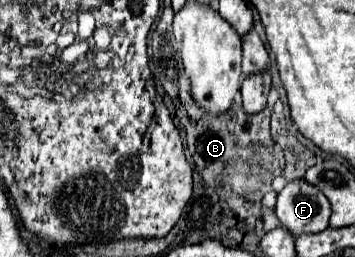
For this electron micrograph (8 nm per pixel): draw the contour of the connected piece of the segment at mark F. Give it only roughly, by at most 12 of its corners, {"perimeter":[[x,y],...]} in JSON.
{"perimeter":[[299,179],[277,195],[277,217],[293,235],[329,227],[321,189]]}

